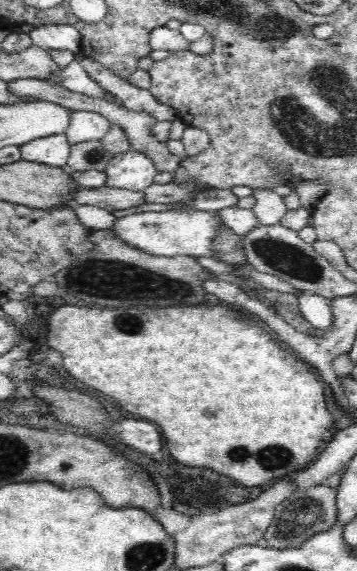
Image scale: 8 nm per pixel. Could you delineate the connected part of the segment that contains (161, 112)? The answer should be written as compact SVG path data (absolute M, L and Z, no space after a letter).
M85 57L80 63L89 77L113 94L124 108L134 112L147 112L155 116L157 121L171 123L178 117L175 108L159 103L149 89L129 83L128 79L123 79L115 71L105 68L100 62Z

